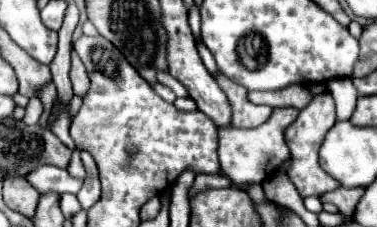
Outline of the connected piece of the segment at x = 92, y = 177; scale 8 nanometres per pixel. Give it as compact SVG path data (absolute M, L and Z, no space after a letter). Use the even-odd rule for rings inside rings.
M80 150L81 160L87 171L81 190L77 194L81 208L89 210L99 198L101 198L101 183L99 180L98 169L94 158L86 150Z

